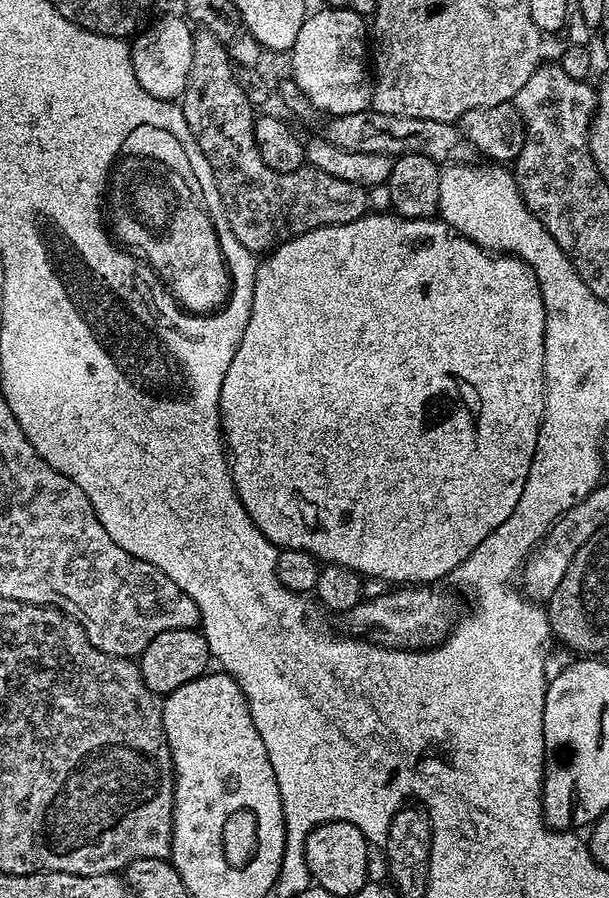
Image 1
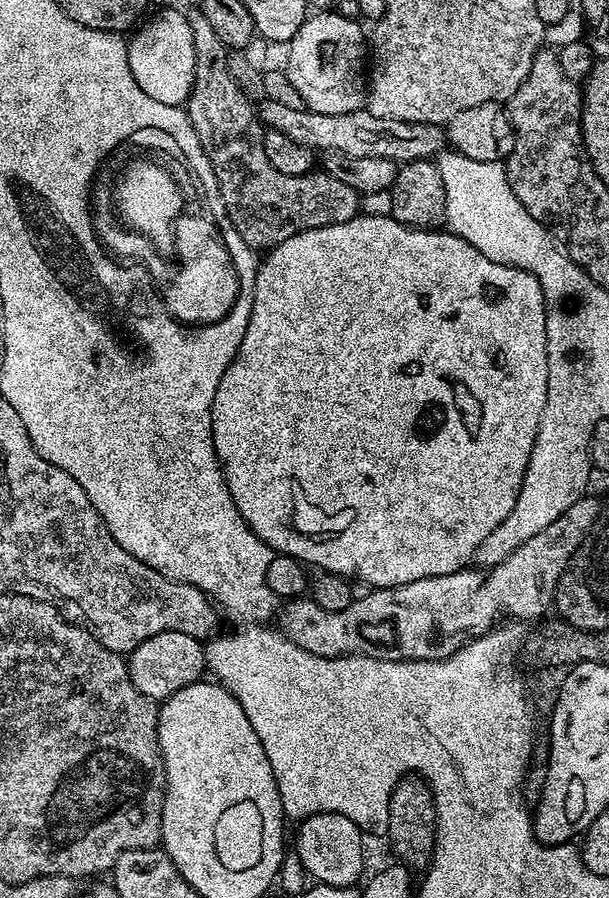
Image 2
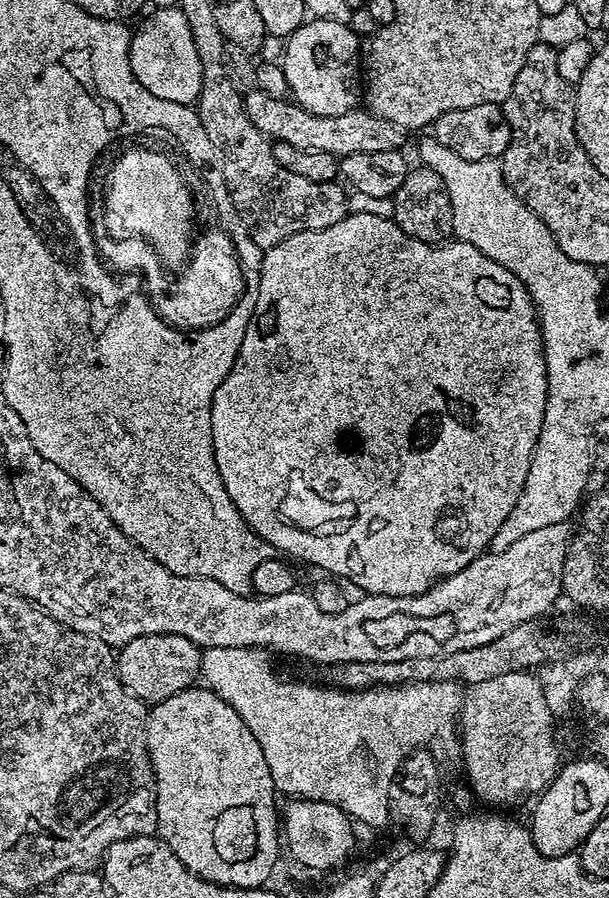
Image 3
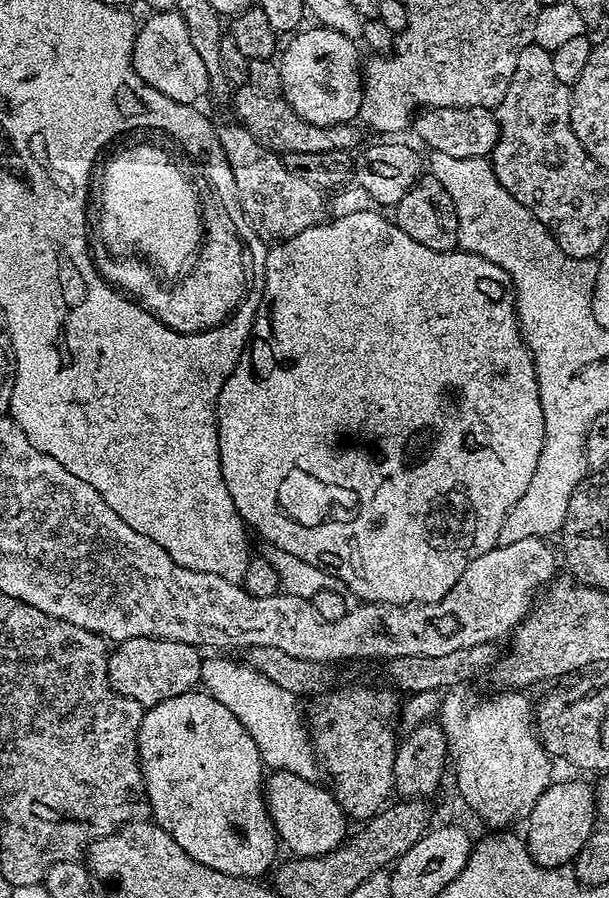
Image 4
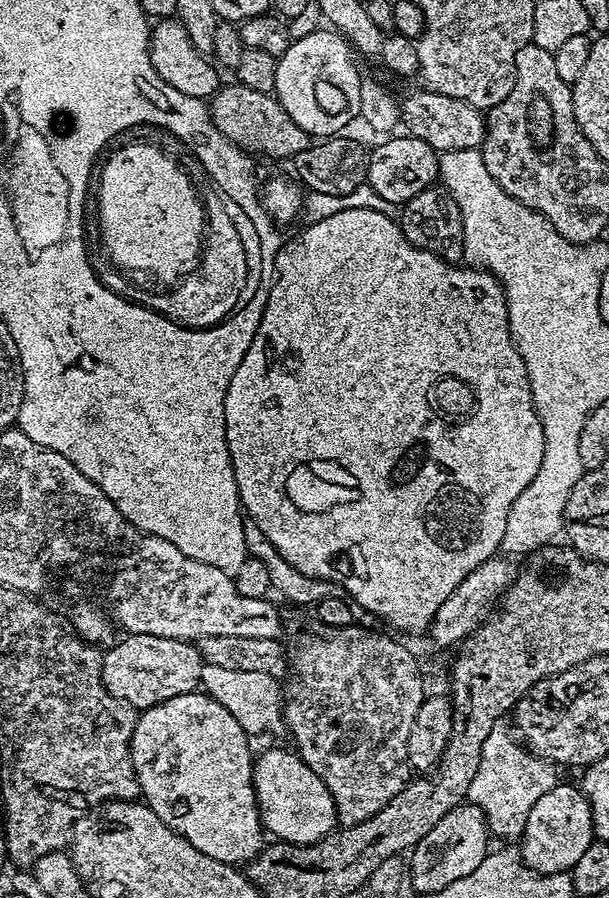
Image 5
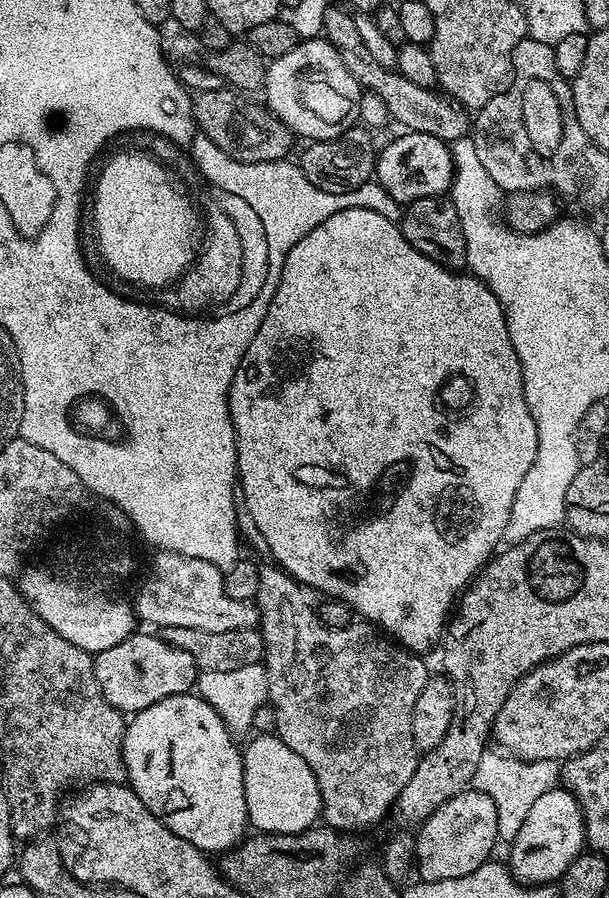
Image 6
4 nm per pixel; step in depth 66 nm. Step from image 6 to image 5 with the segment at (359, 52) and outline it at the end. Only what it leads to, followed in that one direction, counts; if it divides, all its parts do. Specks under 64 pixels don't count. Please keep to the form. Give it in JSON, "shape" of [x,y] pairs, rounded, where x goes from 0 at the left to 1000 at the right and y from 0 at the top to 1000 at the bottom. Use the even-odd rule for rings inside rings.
{"shape":[[[701,100],[690,102],[670,102],[663,111],[660,107],[655,112],[657,133],[662,141],[670,141],[665,143],[668,150],[693,154],[693,158],[704,160],[719,171],[754,171],[759,167],[787,165],[793,160],[798,129],[790,121],[732,105]]]}

